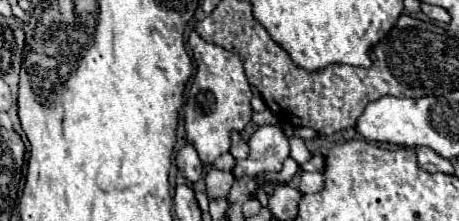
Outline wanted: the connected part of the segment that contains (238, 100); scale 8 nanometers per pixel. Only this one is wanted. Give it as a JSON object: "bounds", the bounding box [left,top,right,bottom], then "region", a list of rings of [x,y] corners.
{"bounds":[184,32,252,164],"region":[[[196,32],[190,34],[188,46],[196,62],[196,74],[184,106],[184,126],[188,140],[192,140],[198,150],[200,160],[204,164],[212,164],[212,160],[230,150],[230,132],[242,132],[246,122],[250,120],[252,90],[238,56],[224,50],[222,46],[204,42]]]}

